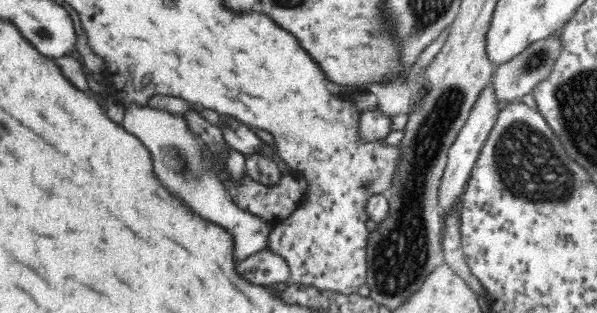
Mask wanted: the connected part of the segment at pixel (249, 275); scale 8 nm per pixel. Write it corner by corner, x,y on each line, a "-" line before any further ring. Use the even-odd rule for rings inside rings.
268,249
239,260
237,272
254,285
268,285
290,282
290,268
282,254

